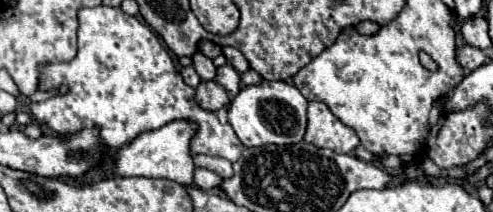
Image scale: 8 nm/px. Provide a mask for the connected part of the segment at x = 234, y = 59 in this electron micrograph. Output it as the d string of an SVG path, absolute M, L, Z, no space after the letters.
M223 46L223 56L227 58L227 62L229 62L237 72L245 72L245 70L249 68L247 60L243 58L243 54L241 54L237 48L233 48L233 46Z

